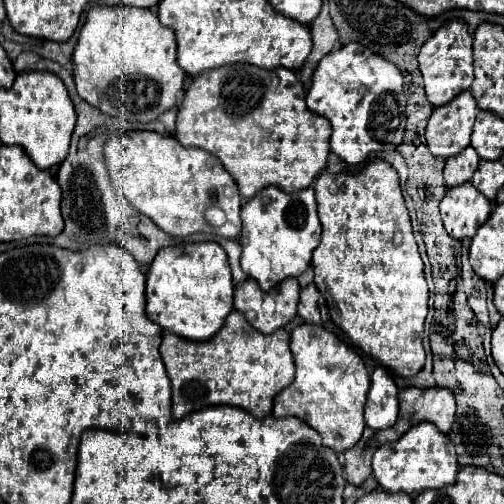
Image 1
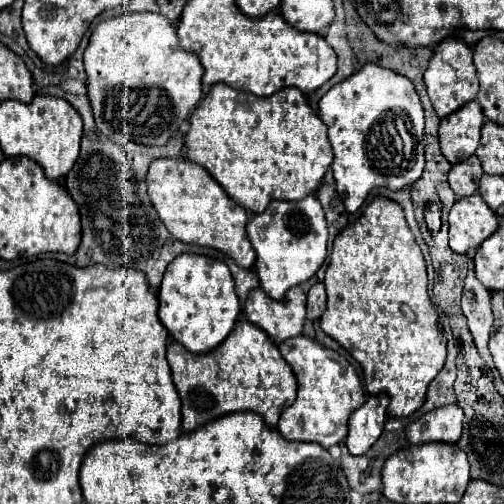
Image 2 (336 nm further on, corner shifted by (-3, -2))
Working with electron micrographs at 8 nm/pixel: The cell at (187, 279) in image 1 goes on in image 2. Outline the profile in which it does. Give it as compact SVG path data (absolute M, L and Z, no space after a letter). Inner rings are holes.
M181 254L167 266L157 298L161 324L179 344L195 354L217 348L229 336L241 312L233 276L225 262L199 254Z

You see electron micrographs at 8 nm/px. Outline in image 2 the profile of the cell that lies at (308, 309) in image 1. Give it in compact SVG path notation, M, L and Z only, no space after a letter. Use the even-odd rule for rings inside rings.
M321 282L313 284L311 290L307 292L307 318L309 318L309 320L321 318L321 314L323 314L323 310L325 310L325 302L327 302L325 286L323 286Z

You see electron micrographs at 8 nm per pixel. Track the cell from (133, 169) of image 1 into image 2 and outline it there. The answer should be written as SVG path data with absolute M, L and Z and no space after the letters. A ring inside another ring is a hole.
M157 158L149 164L145 182L153 208L177 240L221 250L239 266L253 266L255 254L245 234L247 210L233 202L205 168L185 158Z

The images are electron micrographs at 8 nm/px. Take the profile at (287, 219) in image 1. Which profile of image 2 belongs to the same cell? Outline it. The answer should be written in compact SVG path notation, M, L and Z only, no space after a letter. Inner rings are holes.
M315 196L297 202L273 200L265 212L255 214L247 222L247 236L257 252L253 268L261 280L261 288L273 300L283 298L289 288L315 276L327 256L327 222Z

